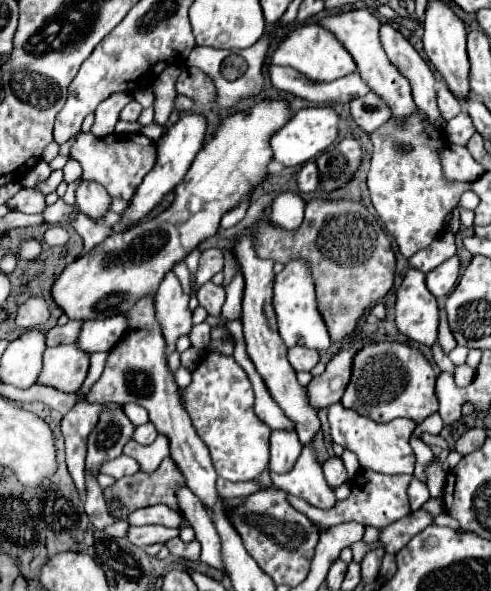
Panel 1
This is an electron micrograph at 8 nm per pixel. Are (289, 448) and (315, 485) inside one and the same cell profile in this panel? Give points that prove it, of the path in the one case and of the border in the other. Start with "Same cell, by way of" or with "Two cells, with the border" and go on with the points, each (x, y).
Two cells, with the border (271, 472), (276, 474), (285, 474), (286, 472), (289, 472), (290, 468), (293, 468), (294, 464), (297, 462), (297, 459), (299, 459), (304, 446)

